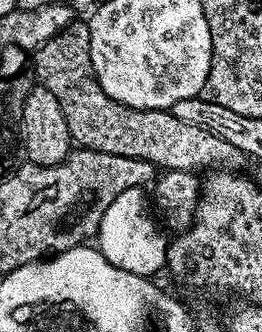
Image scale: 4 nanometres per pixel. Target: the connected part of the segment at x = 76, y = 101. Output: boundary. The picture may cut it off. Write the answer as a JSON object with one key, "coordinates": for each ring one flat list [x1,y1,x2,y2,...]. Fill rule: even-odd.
{"coordinates":[[80,18,73,19,72,24,66,26,66,30,54,34,50,42,36,49,31,60,36,67,34,76,39,87,50,90,50,94,58,98,58,106,62,106,62,114,66,114,66,126,70,126,72,139,79,147,102,150,106,154,118,154,135,160,145,160,157,169,169,172,199,173,200,168,240,170,238,168,246,163,245,154,242,150,238,150,238,146,230,146,230,142,218,138,218,134,210,134,210,130,202,130,202,126,190,126,190,122,182,122,182,118,174,118,170,110,142,110,131,108,122,102,114,102,114,98,110,98,110,94,102,90,94,74,94,66,90,62,90,30,83,19,81,21]]}

